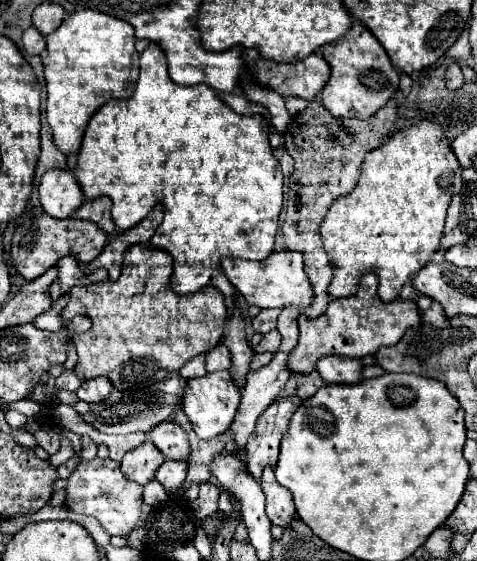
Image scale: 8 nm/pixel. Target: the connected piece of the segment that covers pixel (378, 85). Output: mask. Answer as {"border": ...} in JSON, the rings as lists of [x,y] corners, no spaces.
{"border":[[[358,21],[340,41],[324,45],[322,57],[328,61],[332,71],[328,83],[322,89],[322,105],[336,119],[368,119],[380,107],[384,107],[388,99],[392,99],[392,95],[398,91],[398,71],[392,67],[384,47],[376,41],[376,37]]]}

